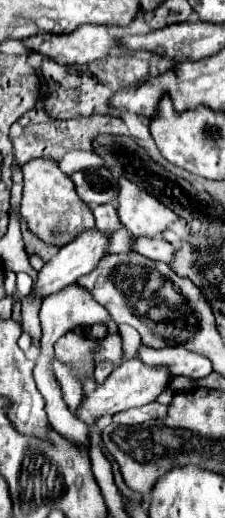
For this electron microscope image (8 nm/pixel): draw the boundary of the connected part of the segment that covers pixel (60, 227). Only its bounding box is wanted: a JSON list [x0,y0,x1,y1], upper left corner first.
[20,160,94,246]

